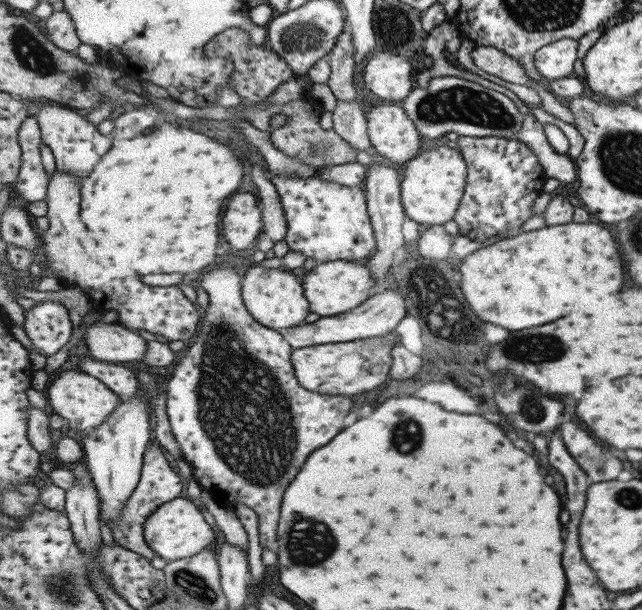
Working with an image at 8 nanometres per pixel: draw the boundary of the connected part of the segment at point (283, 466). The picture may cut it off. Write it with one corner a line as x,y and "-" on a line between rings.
222,262
217,264
215,268
211,268
207,274
201,278
201,286
209,293
211,302
209,302
209,308
205,310
205,317
202,320
202,326
199,328
197,338
184,357
180,360
176,366
174,373
168,380
166,387
167,394
167,415
170,422
171,432
179,444
181,458
192,468
192,474
195,481
201,486
202,489
211,491
217,500
217,502
226,505
227,507
237,506
237,504
245,504
252,508
257,514
259,514
259,520
261,523
260,534
261,542
264,548
275,550
279,552
279,520
281,520
281,506
283,506
283,494
287,492
287,488
291,486
291,482
297,478
297,474
301,472
301,466
307,462
307,458
319,448
319,446
327,446
341,430
347,428
345,424
345,418
353,412
353,400
346,395
330,395
323,394
319,391
311,391
307,387
299,383
297,378
297,371
295,371
295,363
293,362
293,345
291,341
281,333
281,331
269,328
260,322
255,320
255,317
251,315
251,311
245,305
243,300
241,283
241,276
239,272
231,266
228,262

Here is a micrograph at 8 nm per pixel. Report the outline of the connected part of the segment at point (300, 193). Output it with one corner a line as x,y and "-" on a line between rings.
271,176
282,198
282,204
288,220
286,242
291,251
300,252
306,258
313,258
318,264
333,260
364,262
375,254
377,237
369,214
368,198
363,184
345,186
333,181
323,181
319,176

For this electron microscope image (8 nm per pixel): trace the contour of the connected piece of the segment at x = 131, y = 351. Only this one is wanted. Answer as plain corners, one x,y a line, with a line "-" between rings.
102,320
88,325
81,338
87,346
87,355
110,364
142,362
147,356
149,343
137,331
125,328
119,322
103,323

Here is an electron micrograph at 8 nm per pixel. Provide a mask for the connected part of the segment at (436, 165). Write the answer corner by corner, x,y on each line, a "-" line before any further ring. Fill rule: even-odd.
441,146
434,150
423,150
405,165
401,180
401,198
407,216
417,223
442,225
455,221
455,214
462,206
470,173
466,158
458,150

